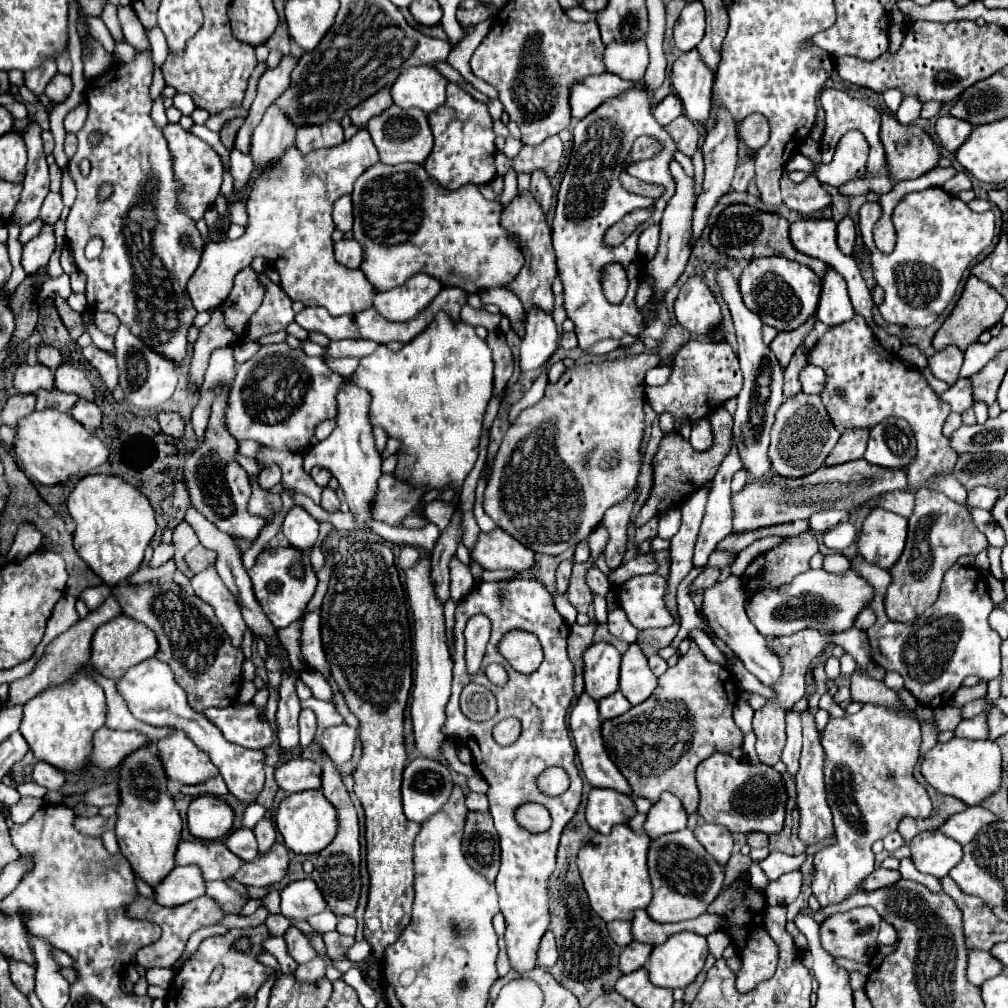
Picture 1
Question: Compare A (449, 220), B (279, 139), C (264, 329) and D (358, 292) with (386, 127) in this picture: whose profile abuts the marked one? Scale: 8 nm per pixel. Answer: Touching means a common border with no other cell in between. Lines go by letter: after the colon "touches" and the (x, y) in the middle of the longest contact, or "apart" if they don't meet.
A: touches (400, 163)
B: apart
C: apart
D: touches (373, 143)

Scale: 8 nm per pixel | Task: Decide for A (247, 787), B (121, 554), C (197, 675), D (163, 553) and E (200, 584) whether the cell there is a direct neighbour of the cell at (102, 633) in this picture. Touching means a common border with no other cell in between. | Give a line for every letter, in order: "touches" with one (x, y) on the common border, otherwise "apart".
A: touches (133, 665)
B: apart
C: touches (146, 626)
D: apart
E: apart

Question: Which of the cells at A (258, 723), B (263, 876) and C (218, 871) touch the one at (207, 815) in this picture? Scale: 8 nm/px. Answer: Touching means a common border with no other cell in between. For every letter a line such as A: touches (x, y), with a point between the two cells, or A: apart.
A: apart
B: apart
C: touches (208, 840)

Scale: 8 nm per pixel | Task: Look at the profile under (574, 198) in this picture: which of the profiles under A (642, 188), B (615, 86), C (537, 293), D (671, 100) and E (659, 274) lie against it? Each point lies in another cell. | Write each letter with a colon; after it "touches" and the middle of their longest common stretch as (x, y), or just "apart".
A: touches (641, 181)
B: touches (607, 100)
C: touches (554, 250)
D: touches (653, 117)
E: touches (673, 192)

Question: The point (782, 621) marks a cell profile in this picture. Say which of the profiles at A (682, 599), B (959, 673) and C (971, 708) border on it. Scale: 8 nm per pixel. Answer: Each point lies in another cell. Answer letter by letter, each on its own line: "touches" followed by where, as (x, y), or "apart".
A: apart
B: touches (867, 581)
C: apart

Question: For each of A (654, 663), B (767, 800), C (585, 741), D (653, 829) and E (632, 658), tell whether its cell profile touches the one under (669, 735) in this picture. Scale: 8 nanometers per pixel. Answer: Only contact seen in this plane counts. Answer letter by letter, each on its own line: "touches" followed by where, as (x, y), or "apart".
A: touches (663, 673)
B: touches (695, 772)
C: touches (614, 761)
D: touches (677, 797)
E: touches (649, 696)

